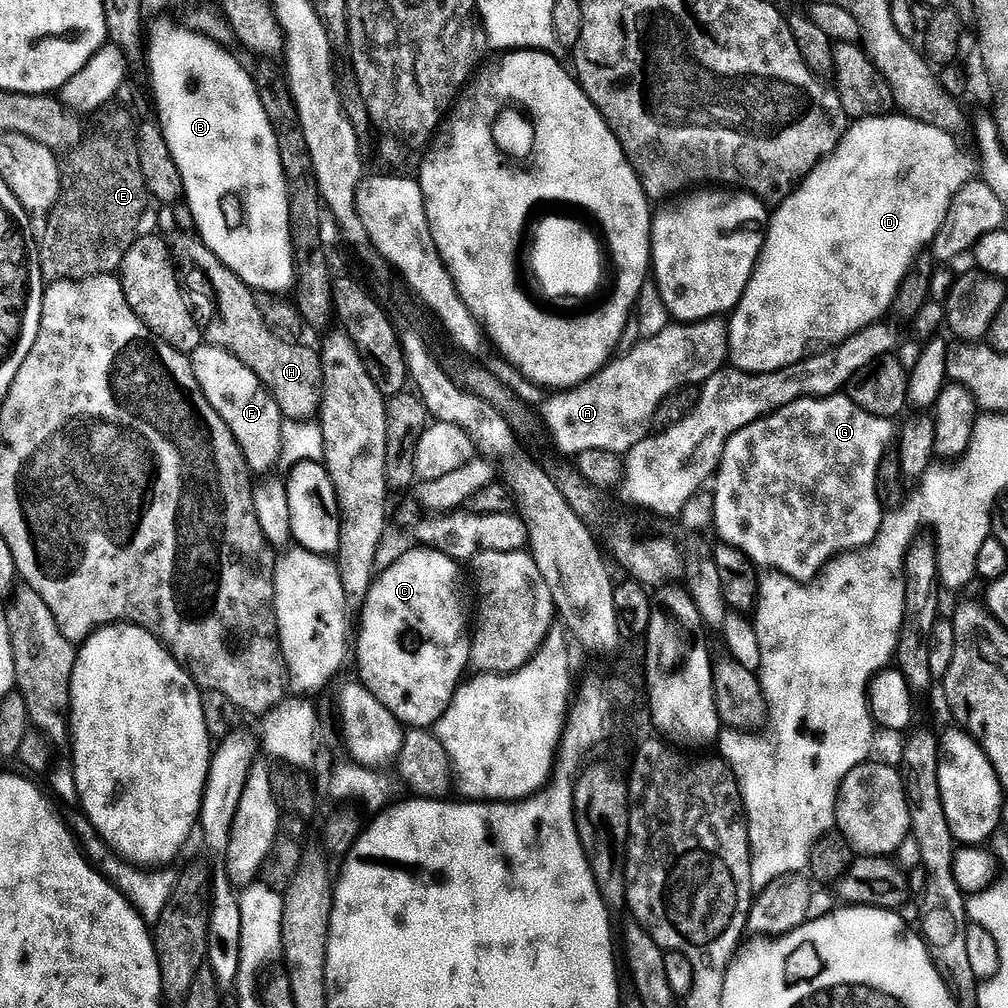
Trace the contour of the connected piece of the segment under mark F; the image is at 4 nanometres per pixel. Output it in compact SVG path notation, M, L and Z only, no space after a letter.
M207 342L194 350L190 359L198 386L209 400L210 406L221 415L223 422L233 432L243 459L256 468L275 469L286 431L286 417L258 374L225 348L217 348L215 344Z

